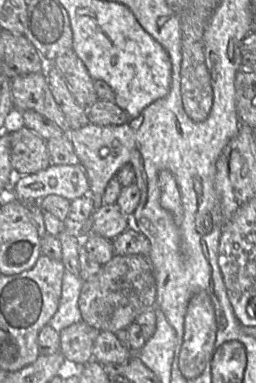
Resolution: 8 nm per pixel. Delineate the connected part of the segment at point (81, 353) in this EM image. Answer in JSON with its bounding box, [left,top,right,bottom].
[60,321,100,364]

